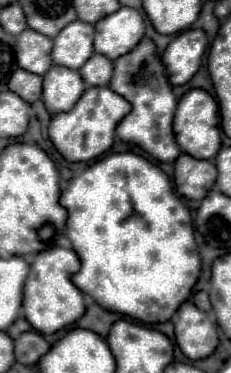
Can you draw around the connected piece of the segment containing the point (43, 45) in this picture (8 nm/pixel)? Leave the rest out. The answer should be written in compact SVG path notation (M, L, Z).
M25 29L17 37L17 65L29 73L43 75L51 67L51 39Z

